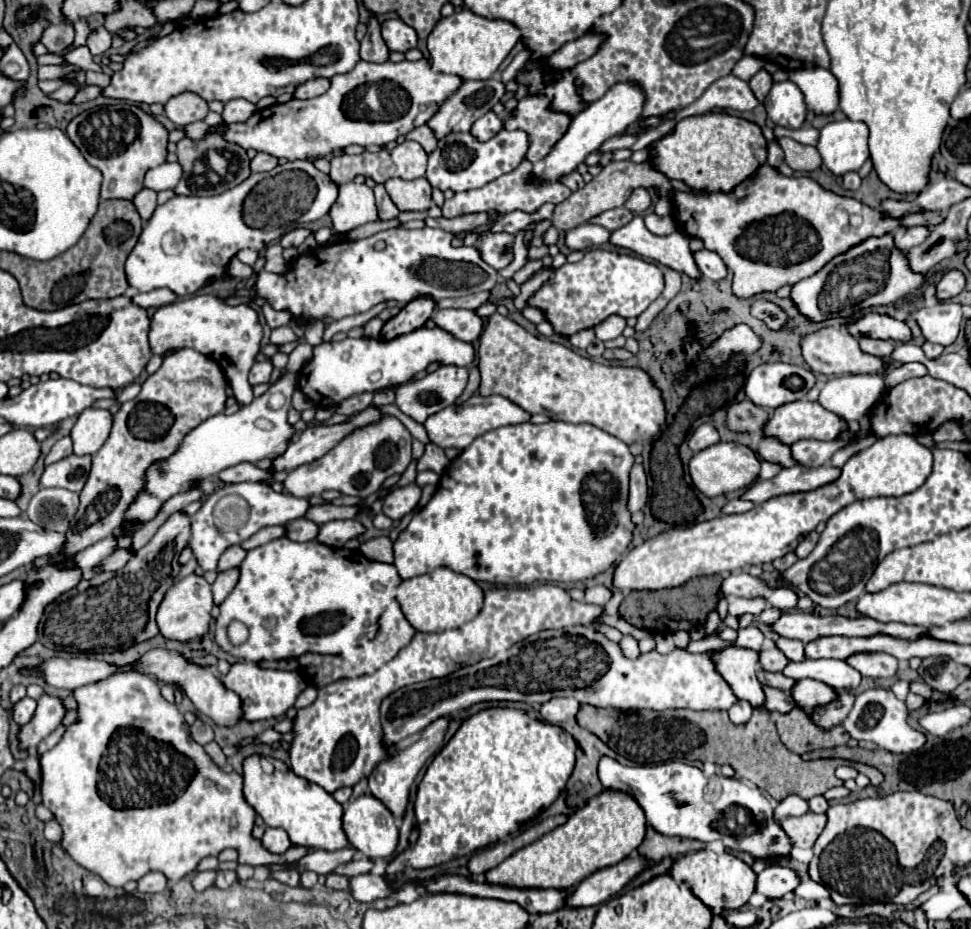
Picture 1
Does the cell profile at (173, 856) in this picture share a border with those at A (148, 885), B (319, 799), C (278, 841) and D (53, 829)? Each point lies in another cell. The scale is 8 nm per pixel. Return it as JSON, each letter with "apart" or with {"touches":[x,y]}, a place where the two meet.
{"A":{"touches":[155,871]},"B":{"touches":[245,796]},"C":{"touches":[270,851]},"D":{"touches":[61,829]}}

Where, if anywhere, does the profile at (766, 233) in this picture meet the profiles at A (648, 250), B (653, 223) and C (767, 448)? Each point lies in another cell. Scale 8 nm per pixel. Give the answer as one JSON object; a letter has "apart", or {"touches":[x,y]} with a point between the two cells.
{"A":{"touches":[683,233]},"B":{"touches":[674,221]},"C":"apart"}

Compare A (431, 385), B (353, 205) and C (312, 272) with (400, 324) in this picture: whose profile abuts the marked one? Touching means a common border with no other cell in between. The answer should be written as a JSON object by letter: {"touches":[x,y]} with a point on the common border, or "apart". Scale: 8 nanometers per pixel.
{"A":"apart","B":"apart","C":{"touches":[418,297]}}

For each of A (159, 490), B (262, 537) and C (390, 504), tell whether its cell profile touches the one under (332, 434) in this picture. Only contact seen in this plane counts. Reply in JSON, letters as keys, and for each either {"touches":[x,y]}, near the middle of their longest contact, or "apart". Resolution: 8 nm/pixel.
{"A":{"touches":[282,453]},"B":"apart","C":"apart"}

